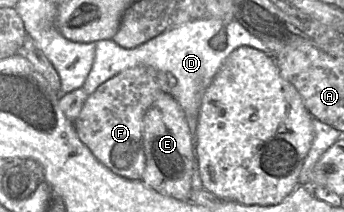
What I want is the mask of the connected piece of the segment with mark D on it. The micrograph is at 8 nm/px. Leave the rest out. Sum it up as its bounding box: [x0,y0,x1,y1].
[82,18,276,135]

